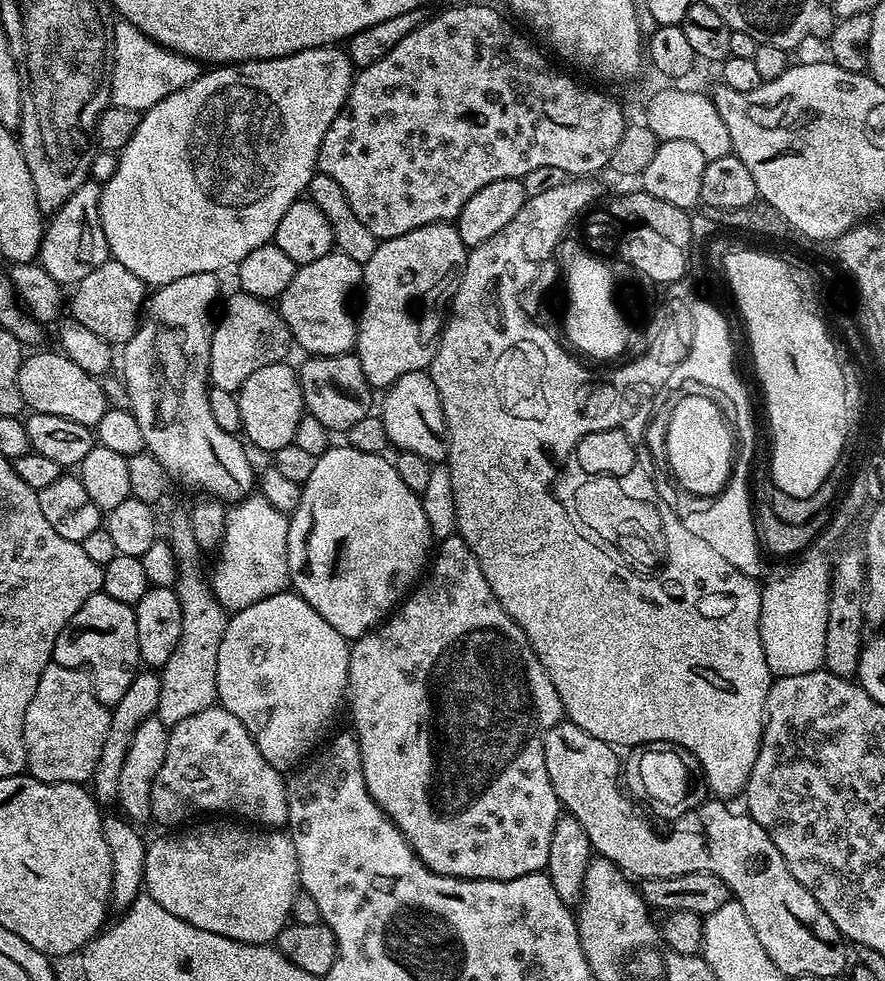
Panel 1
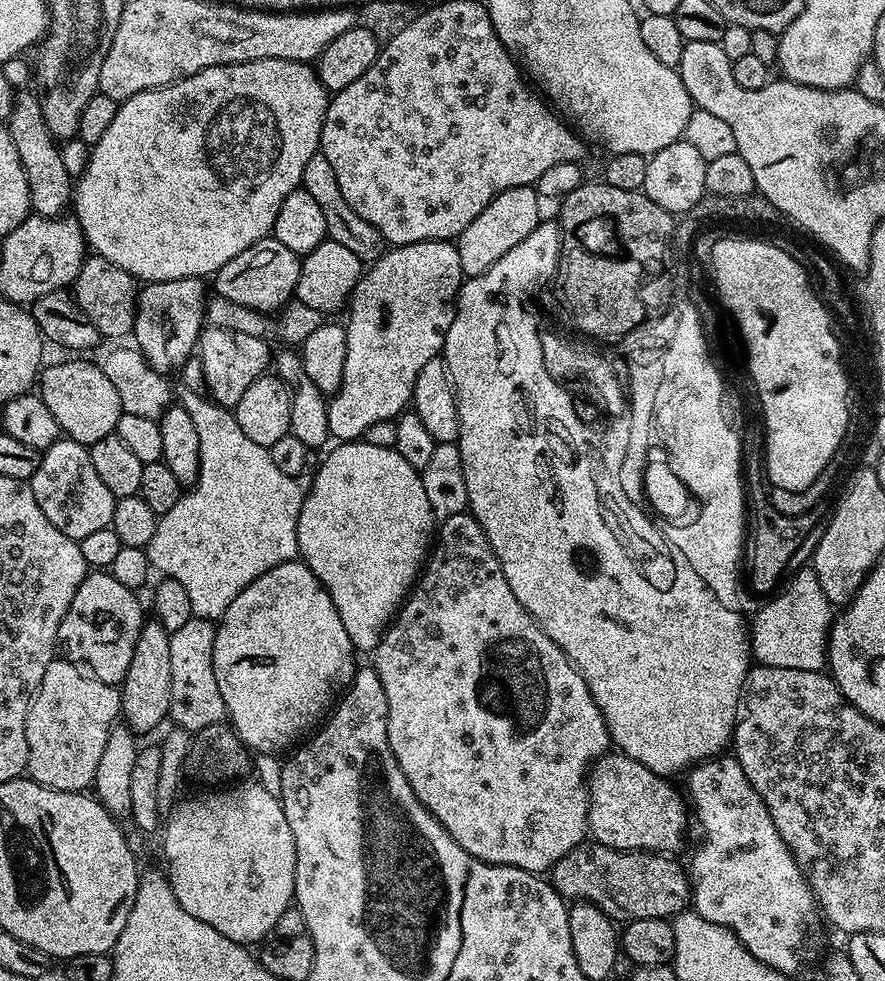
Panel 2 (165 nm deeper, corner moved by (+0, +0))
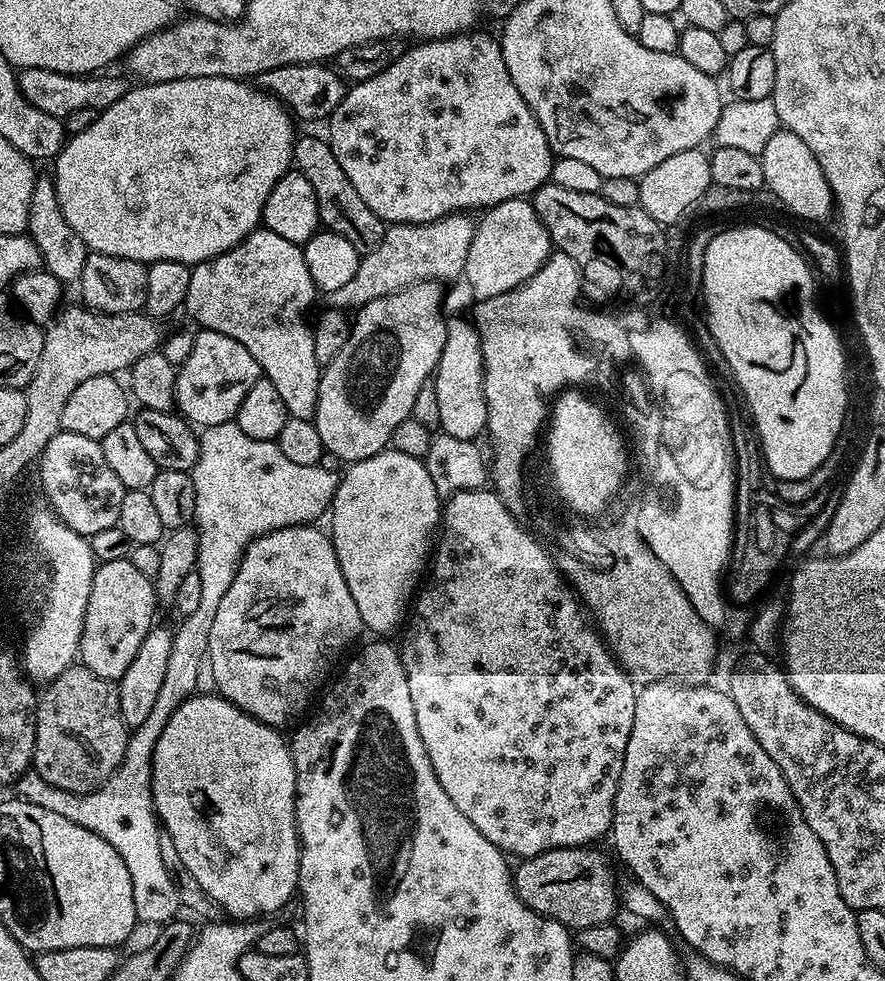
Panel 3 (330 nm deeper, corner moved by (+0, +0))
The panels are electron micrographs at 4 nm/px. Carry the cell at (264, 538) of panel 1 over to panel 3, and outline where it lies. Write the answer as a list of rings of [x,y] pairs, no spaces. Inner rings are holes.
[[[235,422],[227,424],[219,424],[218,426],[210,426],[203,429],[199,433],[200,437],[200,453],[196,459],[196,465],[191,470],[191,478],[194,482],[194,506],[196,507],[196,515],[194,517],[194,527],[198,534],[198,556],[196,558],[196,573],[198,574],[199,581],[202,582],[202,595],[198,602],[197,608],[194,609],[194,614],[183,617],[179,622],[180,625],[175,625],[172,634],[172,645],[170,646],[170,662],[166,665],[166,674],[162,681],[162,687],[158,693],[158,699],[154,701],[154,706],[150,710],[150,715],[142,721],[142,726],[131,729],[128,745],[126,746],[126,754],[122,758],[122,762],[114,770],[112,777],[106,782],[102,782],[92,792],[71,792],[70,790],[62,790],[58,786],[54,786],[50,782],[46,782],[46,778],[42,778],[42,774],[38,774],[35,770],[23,772],[17,778],[14,791],[19,799],[26,802],[33,803],[34,806],[43,806],[46,810],[51,810],[54,814],[59,814],[61,818],[70,818],[70,822],[78,822],[78,826],[86,826],[86,830],[94,830],[94,834],[98,834],[102,838],[106,838],[106,842],[110,842],[110,846],[114,846],[114,850],[118,850],[122,862],[126,862],[126,870],[130,870],[130,886],[134,886],[134,914],[137,921],[141,925],[156,924],[155,926],[163,926],[175,919],[181,911],[180,899],[176,893],[174,882],[170,878],[170,873],[166,870],[166,861],[162,858],[162,850],[158,843],[158,834],[160,833],[160,824],[156,814],[156,807],[152,801],[152,759],[154,758],[154,746],[158,746],[158,738],[162,738],[162,730],[166,730],[166,726],[170,722],[170,718],[174,714],[174,710],[182,704],[184,700],[189,700],[190,697],[197,691],[196,688],[200,684],[200,671],[205,671],[206,657],[208,655],[208,647],[210,646],[210,630],[214,627],[214,614],[218,614],[218,606],[222,602],[222,597],[226,594],[226,590],[230,590],[230,582],[234,582],[234,574],[238,570],[240,560],[244,557],[244,551],[248,548],[248,543],[251,540],[258,539],[259,536],[266,535],[267,532],[273,532],[279,528],[289,528],[295,524],[312,524],[320,515],[327,513],[332,507],[332,499],[336,493],[336,488],[340,484],[340,476],[330,470],[324,470],[315,464],[314,466],[298,466],[298,462],[290,462],[290,458],[286,458],[286,454],[282,454],[282,450],[276,445],[275,440],[259,440],[258,438],[250,438],[250,434],[242,434],[242,430]]]

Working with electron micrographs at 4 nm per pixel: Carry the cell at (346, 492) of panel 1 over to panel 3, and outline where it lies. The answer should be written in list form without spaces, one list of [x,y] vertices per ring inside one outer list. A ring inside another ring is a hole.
[[[385,450],[365,460],[349,463],[347,467],[343,469],[342,475],[340,476],[340,484],[337,486],[336,493],[332,499],[330,517],[331,516],[332,528],[330,527],[330,535],[332,545],[334,546],[334,554],[338,558],[338,566],[342,566],[342,578],[346,578],[346,586],[350,586],[350,595],[353,596],[354,603],[358,606],[358,614],[362,614],[362,622],[364,623],[365,629],[367,629],[369,633],[371,631],[392,632],[396,627],[399,629],[401,625],[405,623],[406,617],[410,612],[410,605],[417,595],[418,585],[421,583],[421,581],[419,582],[420,575],[422,575],[423,572],[425,575],[426,569],[429,567],[430,553],[434,548],[434,537],[437,535],[438,525],[442,520],[442,497],[440,497],[434,488],[434,484],[430,480],[430,474],[427,473],[423,459],[419,456]]]

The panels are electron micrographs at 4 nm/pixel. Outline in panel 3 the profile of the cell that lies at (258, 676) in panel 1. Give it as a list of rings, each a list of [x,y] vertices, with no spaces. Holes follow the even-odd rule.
[[[295,524],[267,532],[248,543],[234,582],[230,582],[230,590],[226,590],[218,614],[214,614],[206,664],[210,672],[212,668],[212,680],[219,695],[254,719],[283,729],[295,716],[305,715],[312,691],[323,682],[344,648],[350,647],[364,631],[362,614],[358,614],[350,586],[342,578],[342,566],[338,566],[331,535],[319,532],[312,524]]]

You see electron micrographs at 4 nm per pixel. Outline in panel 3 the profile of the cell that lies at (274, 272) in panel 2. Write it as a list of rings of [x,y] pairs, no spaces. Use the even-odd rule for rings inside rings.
[[[261,226],[238,246],[192,268],[183,307],[188,308],[189,314],[200,323],[201,329],[226,334],[226,338],[242,342],[242,346],[254,354],[254,362],[258,362],[263,379],[274,382],[278,394],[282,394],[282,402],[286,402],[289,417],[312,420],[316,414],[322,365],[314,358],[312,328],[310,320],[308,324],[304,315],[315,296],[317,299],[318,289],[310,278],[310,270],[306,270],[303,247],[286,242],[286,238]]]

